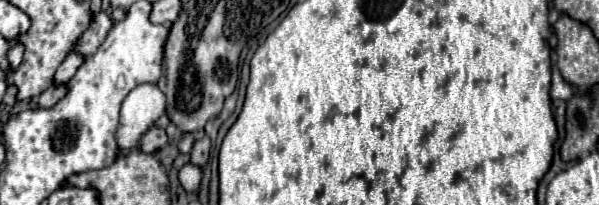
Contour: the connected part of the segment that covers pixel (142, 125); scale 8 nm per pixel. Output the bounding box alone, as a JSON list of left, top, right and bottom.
[116,84,166,156]

